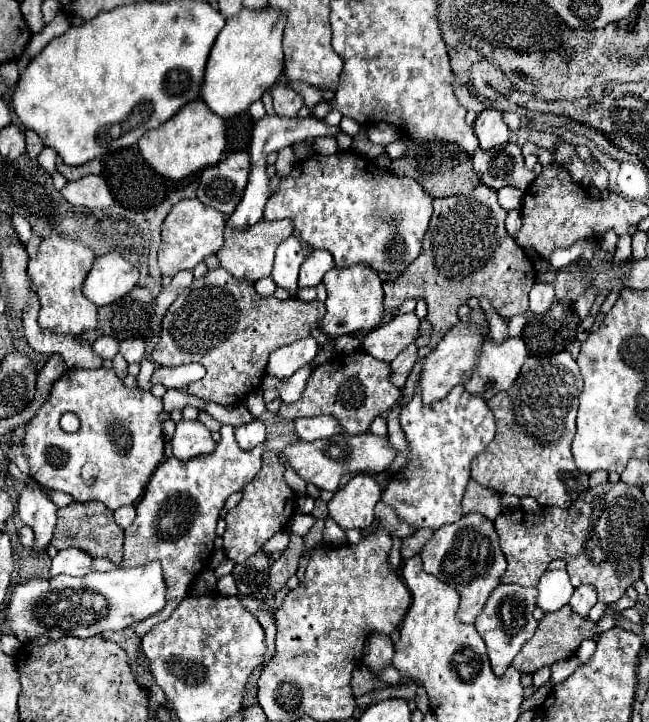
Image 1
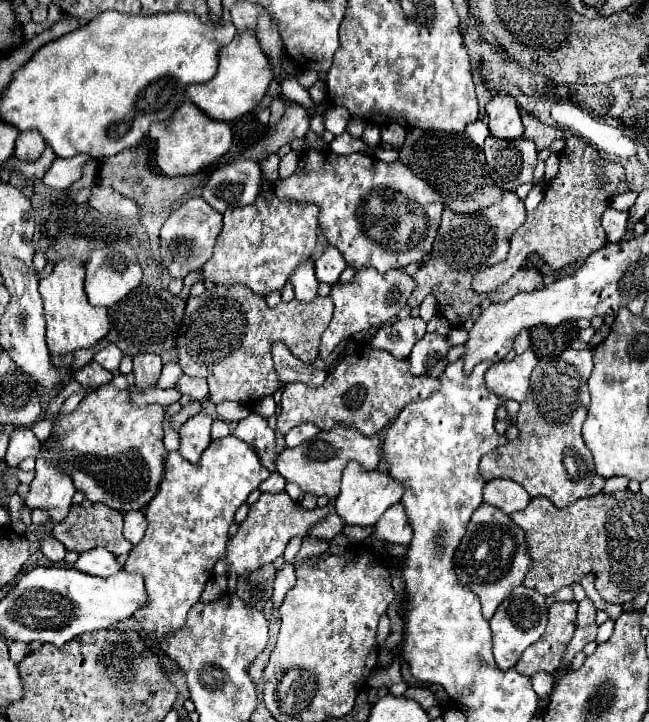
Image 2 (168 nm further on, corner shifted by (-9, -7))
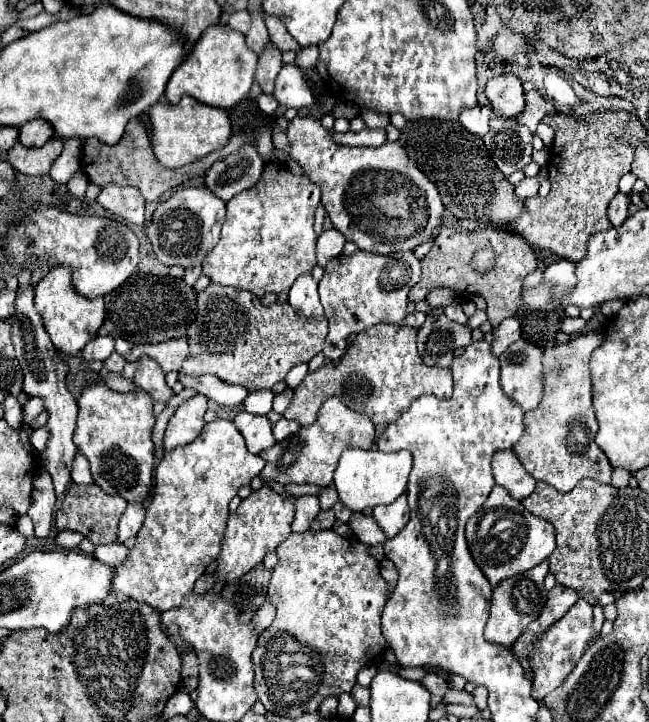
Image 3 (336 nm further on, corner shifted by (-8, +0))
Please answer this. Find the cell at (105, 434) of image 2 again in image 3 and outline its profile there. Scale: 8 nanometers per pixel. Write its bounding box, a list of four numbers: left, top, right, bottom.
[73,384,155,504]

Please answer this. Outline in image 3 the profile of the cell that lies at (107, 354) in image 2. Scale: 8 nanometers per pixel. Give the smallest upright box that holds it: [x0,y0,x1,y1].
[81,336,115,362]

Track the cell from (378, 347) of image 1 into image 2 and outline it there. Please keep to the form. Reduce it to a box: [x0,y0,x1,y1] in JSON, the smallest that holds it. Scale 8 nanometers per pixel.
[366,317,426,359]

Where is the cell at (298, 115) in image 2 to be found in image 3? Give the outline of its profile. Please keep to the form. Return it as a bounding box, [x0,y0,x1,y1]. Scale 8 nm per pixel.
[81,118,253,202]

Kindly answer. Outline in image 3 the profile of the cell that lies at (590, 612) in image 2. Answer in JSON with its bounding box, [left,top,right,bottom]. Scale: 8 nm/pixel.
[531,598,595,702]

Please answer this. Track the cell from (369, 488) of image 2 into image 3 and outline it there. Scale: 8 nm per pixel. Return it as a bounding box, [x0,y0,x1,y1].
[335,448,411,512]

